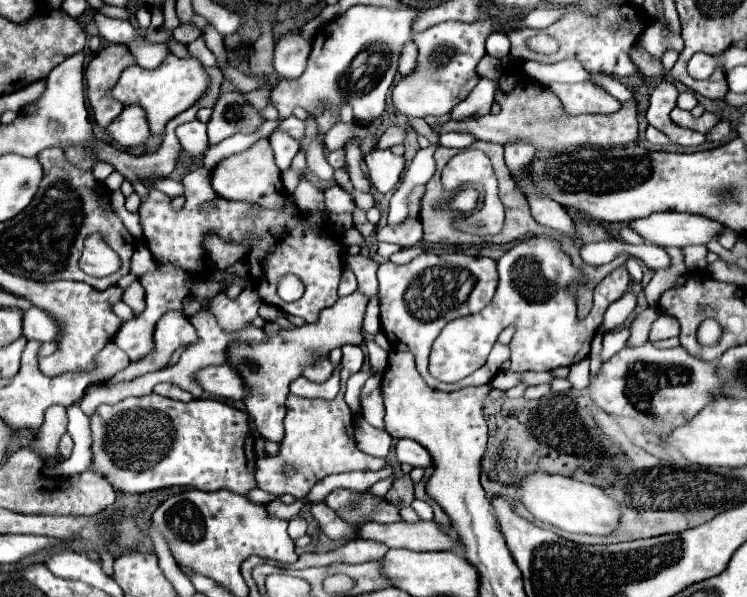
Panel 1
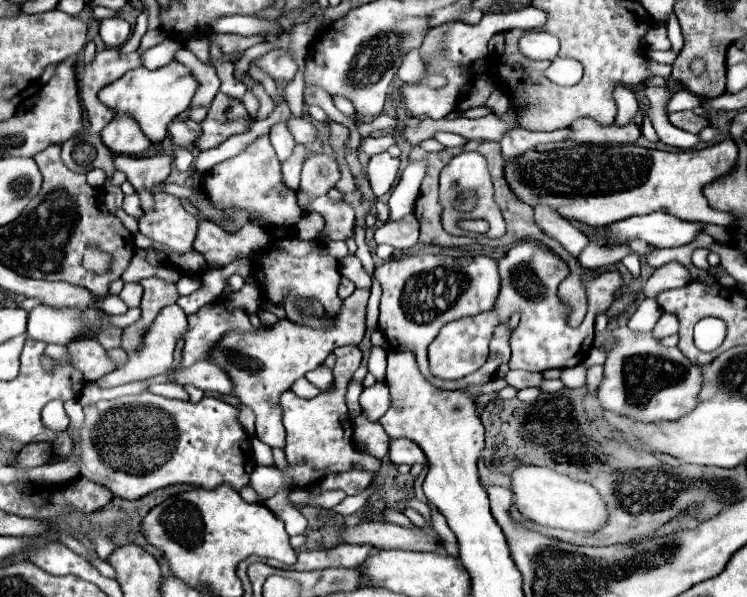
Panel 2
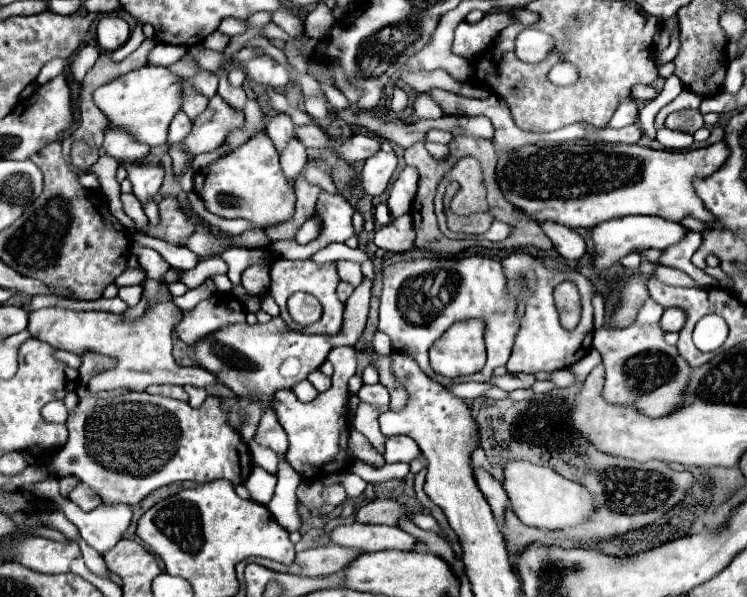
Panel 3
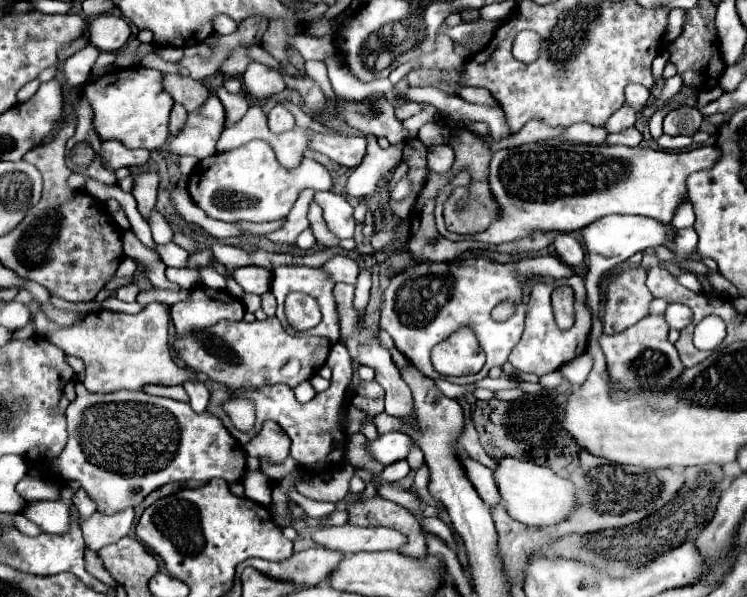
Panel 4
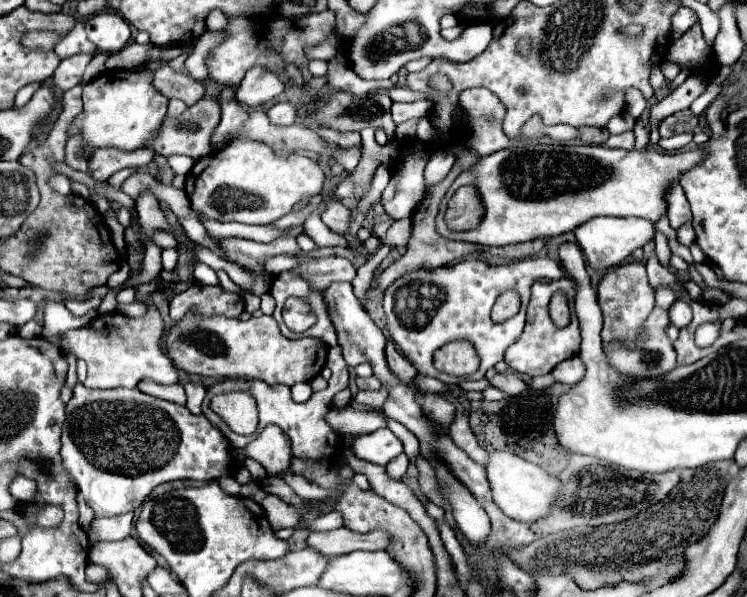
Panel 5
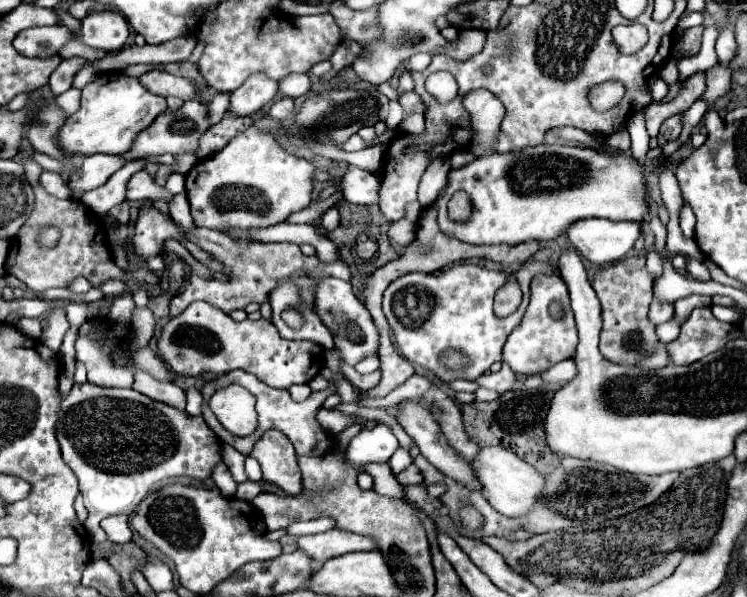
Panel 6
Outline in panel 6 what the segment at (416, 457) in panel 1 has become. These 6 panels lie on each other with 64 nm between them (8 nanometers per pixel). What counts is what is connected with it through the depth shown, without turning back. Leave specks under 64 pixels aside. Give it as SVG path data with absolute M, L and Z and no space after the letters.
M378 422L372 430L360 430L360 434L346 448L346 458L354 468L358 468L360 464L388 462L396 450L396 436L384 422Z

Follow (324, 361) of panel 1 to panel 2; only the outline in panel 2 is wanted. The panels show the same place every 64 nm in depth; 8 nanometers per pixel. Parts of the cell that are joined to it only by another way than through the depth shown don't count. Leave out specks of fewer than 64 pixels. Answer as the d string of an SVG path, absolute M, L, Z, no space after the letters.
M320 364L320 368L308 372L306 378L308 378L314 386L318 386L318 388L326 388L328 384L332 384L332 370L330 370L326 364Z

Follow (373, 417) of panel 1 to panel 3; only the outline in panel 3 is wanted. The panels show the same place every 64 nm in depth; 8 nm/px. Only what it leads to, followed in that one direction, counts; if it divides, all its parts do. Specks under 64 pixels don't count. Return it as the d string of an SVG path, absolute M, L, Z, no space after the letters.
M364 384L364 386L360 388L360 392L358 392L358 398L360 398L362 402L372 404L372 406L378 408L380 412L388 410L388 404L390 404L390 394L388 394L388 390L386 390L382 384L374 384L374 386Z

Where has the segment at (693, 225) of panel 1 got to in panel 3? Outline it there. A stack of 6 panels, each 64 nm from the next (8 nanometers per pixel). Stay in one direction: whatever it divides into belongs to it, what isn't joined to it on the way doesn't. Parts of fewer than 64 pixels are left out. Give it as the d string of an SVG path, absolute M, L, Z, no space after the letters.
M624 216L620 220L608 220L608 224L598 224L596 228L592 228L594 268L604 270L638 248L666 250L668 246L674 246L680 240L684 240L686 234L688 234L686 226L682 226L680 222L664 220L660 216Z

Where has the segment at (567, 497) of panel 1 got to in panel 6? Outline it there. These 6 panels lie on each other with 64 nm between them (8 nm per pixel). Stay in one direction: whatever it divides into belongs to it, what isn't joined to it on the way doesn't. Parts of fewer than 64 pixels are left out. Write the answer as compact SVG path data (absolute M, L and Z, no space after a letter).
M502 446L482 448L478 460L474 462L474 468L476 468L476 476L482 484L482 492L486 500L492 504L492 508L496 508L504 516L510 516L510 518L526 516L542 498L544 484L546 484L544 476L534 466L518 458L514 452L504 450Z

